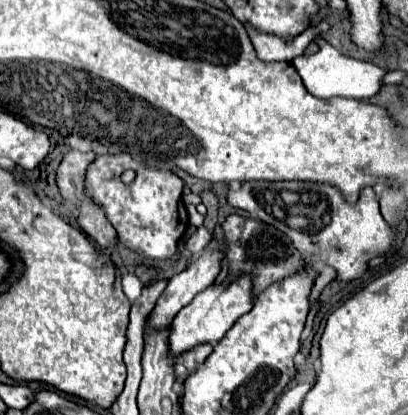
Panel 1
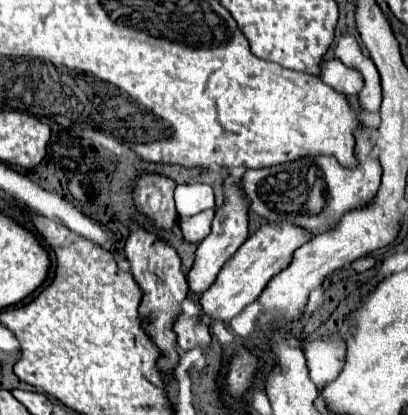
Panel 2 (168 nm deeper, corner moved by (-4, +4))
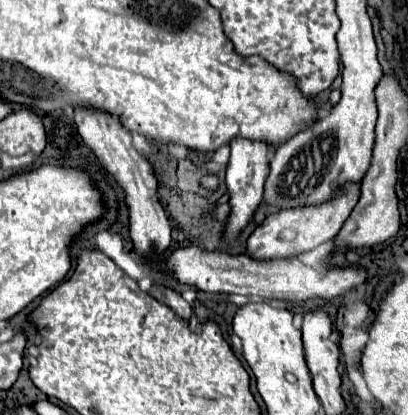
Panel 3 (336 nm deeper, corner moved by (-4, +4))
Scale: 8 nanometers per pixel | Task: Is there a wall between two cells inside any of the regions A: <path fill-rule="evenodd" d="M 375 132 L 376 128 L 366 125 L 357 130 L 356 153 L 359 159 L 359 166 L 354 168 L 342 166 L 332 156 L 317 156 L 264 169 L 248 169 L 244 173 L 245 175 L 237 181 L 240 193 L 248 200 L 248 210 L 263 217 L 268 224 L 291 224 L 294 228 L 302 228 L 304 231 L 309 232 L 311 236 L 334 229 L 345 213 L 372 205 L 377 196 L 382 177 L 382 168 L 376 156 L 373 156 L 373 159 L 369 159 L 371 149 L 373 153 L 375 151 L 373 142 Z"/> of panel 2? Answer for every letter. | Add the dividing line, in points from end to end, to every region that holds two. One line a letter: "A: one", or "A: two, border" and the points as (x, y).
A: one

